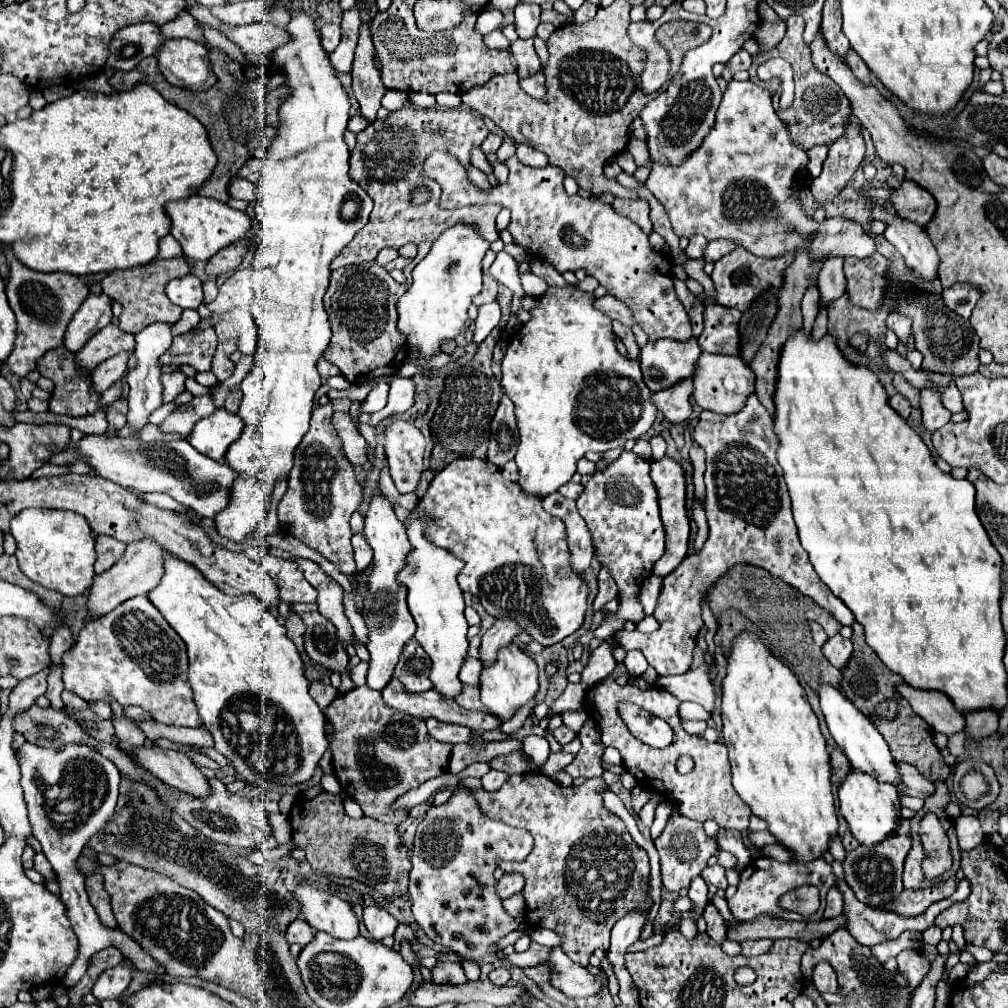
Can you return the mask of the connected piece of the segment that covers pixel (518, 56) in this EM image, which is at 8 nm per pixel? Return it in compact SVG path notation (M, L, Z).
M518 39L512 43L510 51L518 63L518 77L528 77L540 71L540 59L534 49L534 39Z

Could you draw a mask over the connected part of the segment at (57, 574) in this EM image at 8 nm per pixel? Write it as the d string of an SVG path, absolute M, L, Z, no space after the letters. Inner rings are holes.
M24 509L10 521L10 533L18 545L14 555L18 559L20 571L28 579L68 597L80 595L92 585L96 535L82 515L70 511Z

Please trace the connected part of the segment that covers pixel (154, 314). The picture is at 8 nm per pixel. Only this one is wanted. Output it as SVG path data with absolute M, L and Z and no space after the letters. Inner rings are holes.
M182 255L174 257L174 259L156 259L156 261L142 265L142 267L132 267L132 269L124 269L124 271L110 271L102 279L102 291L106 295L110 295L114 301L122 303L122 307L124 307L124 311L120 315L120 329L128 331L128 333L138 333L146 325L156 323L156 321L176 323L182 315L182 309L178 309L166 297L164 287L170 279L182 277L186 273L190 273L190 267Z

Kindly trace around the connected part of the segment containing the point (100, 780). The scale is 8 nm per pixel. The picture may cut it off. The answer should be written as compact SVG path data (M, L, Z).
M24 743L18 751L18 763L22 769L22 789L28 803L28 815L32 823L34 837L40 841L44 855L52 863L52 869L60 883L60 899L66 905L66 917L72 923L72 929L78 937L78 955L72 967L68 969L62 985L66 989L74 987L90 967L90 957L110 945L122 951L124 957L138 961L142 969L154 969L160 979L168 977L166 969L158 965L140 945L130 939L120 929L110 929L100 923L94 907L88 901L84 889L84 877L76 869L76 859L82 853L82 847L108 825L116 811L120 771L112 761L94 753L88 745L72 745L70 749L44 749L32 743Z

